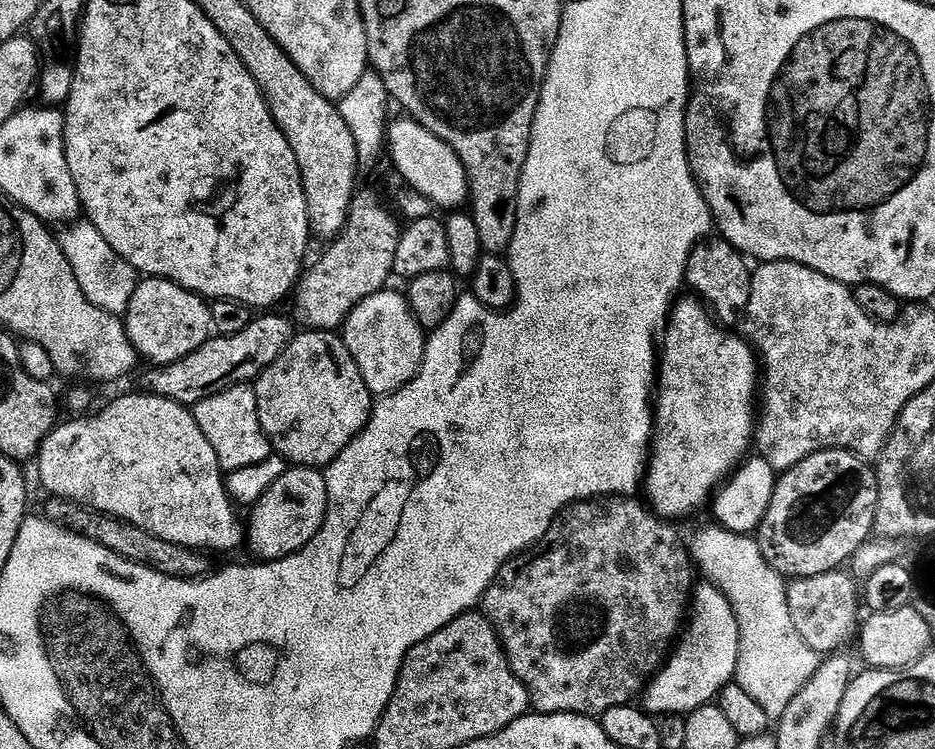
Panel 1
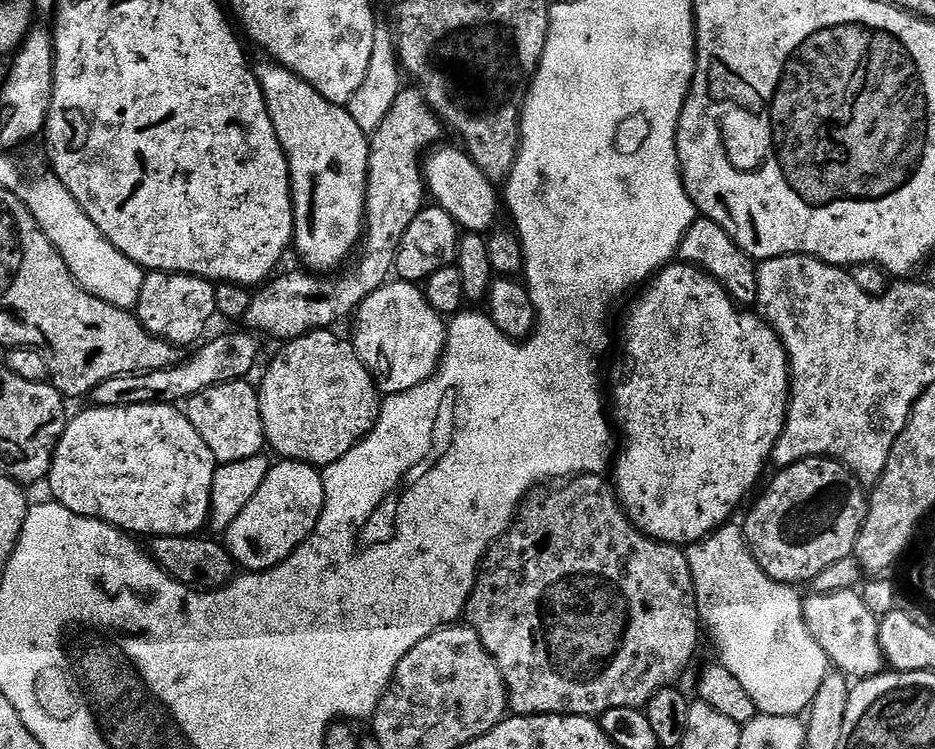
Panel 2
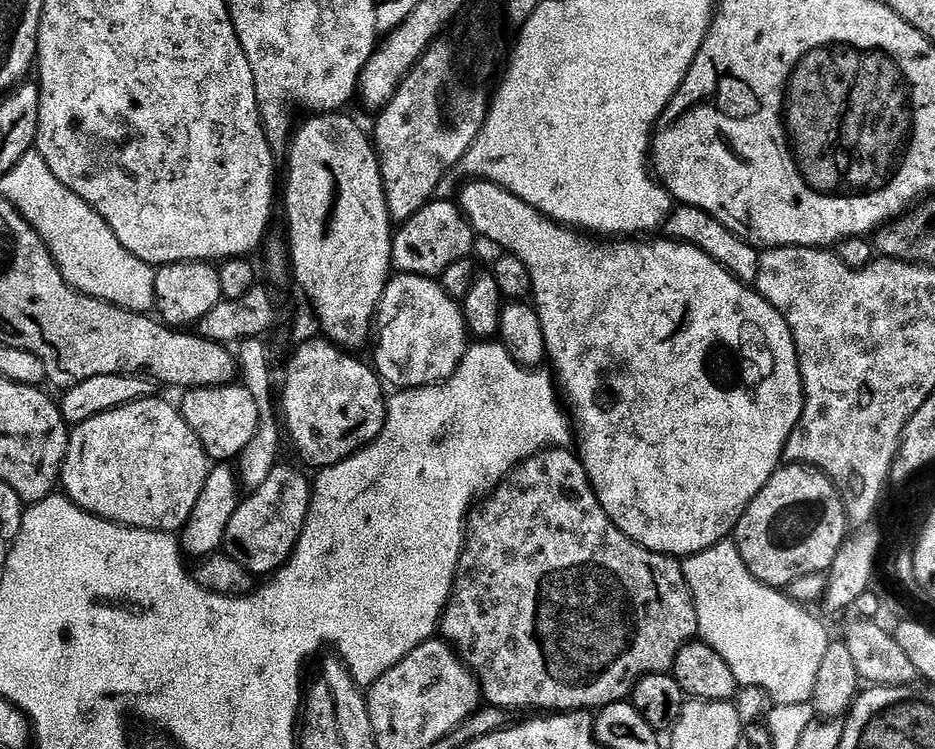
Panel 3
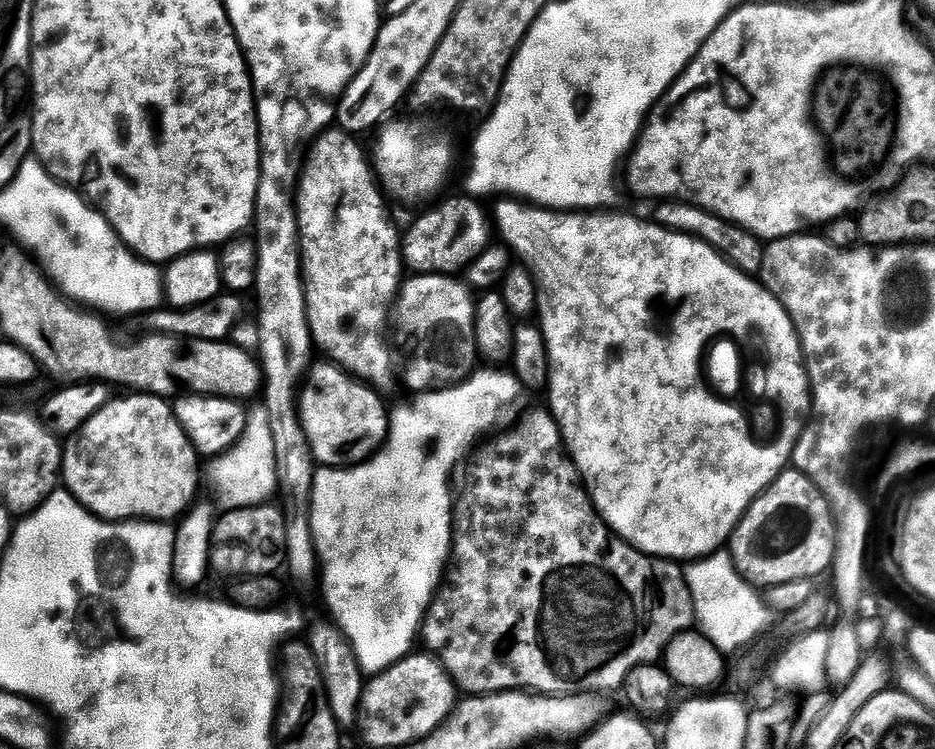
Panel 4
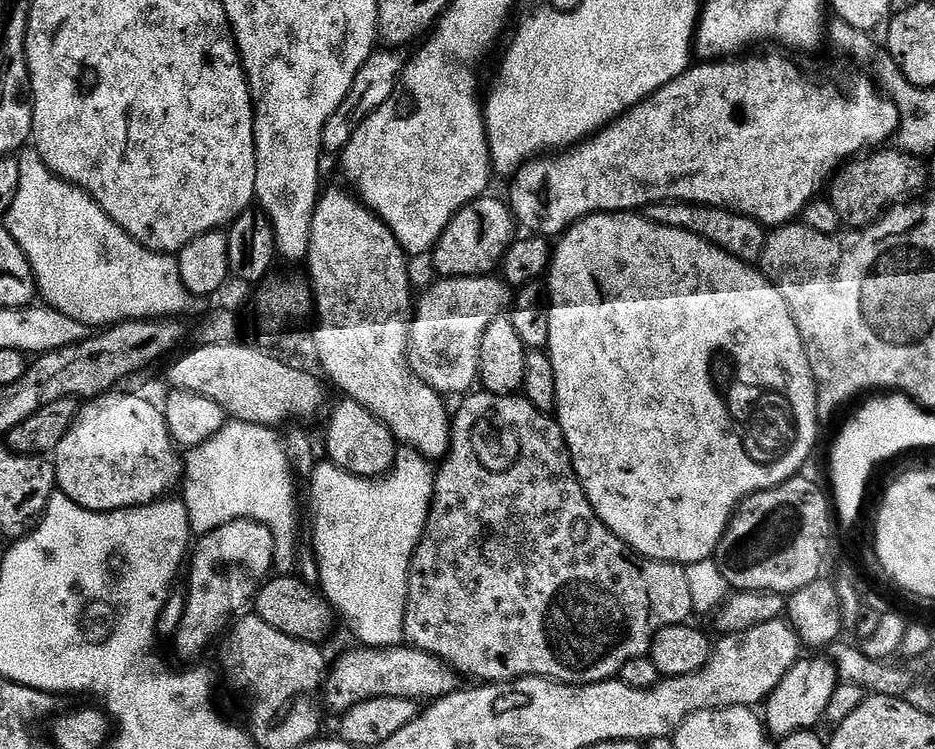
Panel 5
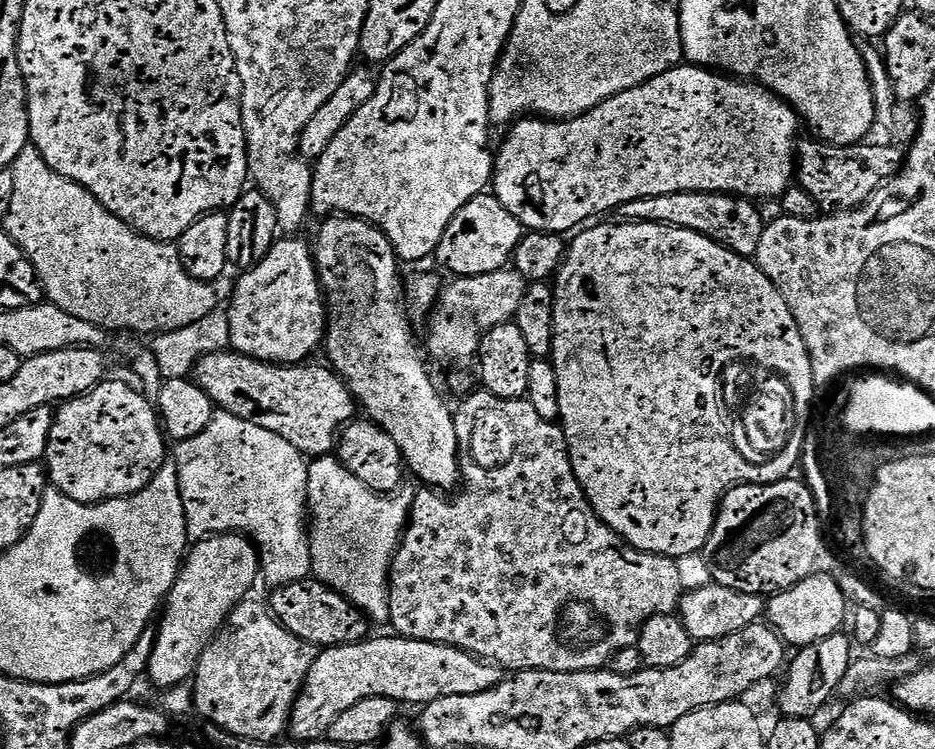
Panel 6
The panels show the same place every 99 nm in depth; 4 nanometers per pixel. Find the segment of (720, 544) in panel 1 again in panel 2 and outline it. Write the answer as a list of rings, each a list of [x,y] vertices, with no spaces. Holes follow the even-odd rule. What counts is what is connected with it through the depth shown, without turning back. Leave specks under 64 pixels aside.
[[[729,522],[696,544],[687,545],[686,555],[696,591],[700,623],[707,635],[708,632],[712,635],[712,640],[720,651],[719,663],[724,664],[726,670],[730,670],[730,674],[738,678],[746,694],[754,698],[757,713],[799,717],[811,708],[814,694],[818,694],[818,686],[822,686],[822,682],[828,677],[828,656],[822,646],[814,642],[814,634],[810,634],[806,626],[801,593],[796,593],[799,591],[793,585],[783,584],[765,574],[762,566],[758,566],[758,562],[750,554],[743,531],[734,525],[735,523]]]

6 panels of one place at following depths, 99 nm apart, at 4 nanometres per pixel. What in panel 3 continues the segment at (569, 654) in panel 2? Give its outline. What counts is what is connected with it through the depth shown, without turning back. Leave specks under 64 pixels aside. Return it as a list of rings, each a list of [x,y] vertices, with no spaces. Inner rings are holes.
[[[553,448],[539,452],[537,456],[524,461],[519,468],[512,469],[512,475],[484,499],[473,507],[469,515],[456,587],[444,608],[438,632],[475,672],[483,699],[491,707],[501,710],[509,708],[512,712],[519,708],[537,708],[540,714],[563,714],[580,709],[599,710],[608,704],[627,701],[636,683],[645,675],[671,673],[682,648],[697,639],[700,630],[694,598],[684,577],[681,561],[674,556],[646,550],[622,534],[618,526],[614,526],[606,510],[602,510],[602,502],[598,502],[598,494],[593,490],[584,464],[575,451]]]

